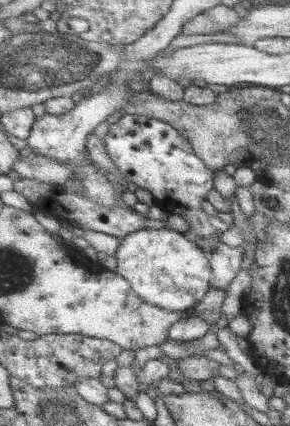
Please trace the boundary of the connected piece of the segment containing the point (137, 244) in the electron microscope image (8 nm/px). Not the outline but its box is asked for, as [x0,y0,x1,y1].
[117,228,214,312]

